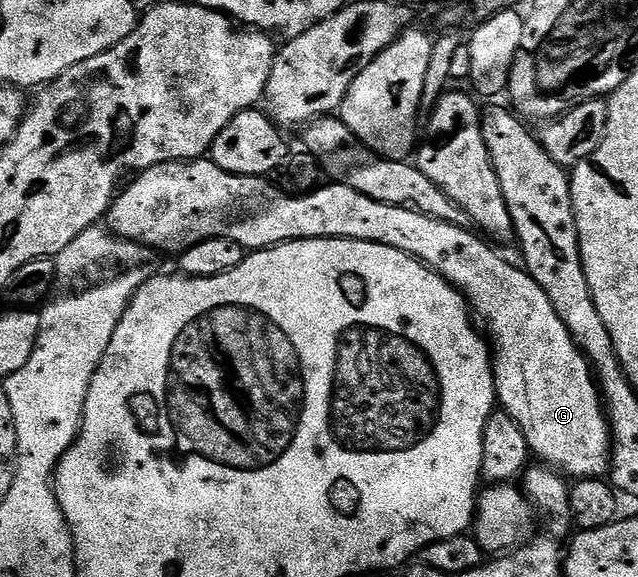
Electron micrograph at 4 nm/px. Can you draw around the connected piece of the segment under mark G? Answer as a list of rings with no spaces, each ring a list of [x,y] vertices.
[[[208,157],[151,167],[139,172],[133,178],[136,180],[113,199],[106,216],[107,230],[141,248],[153,247],[156,251],[173,253],[185,251],[207,239],[229,239],[249,252],[299,239],[361,239],[390,245],[390,249],[398,249],[424,263],[431,271],[437,271],[463,294],[475,318],[488,326],[496,398],[502,410],[515,421],[518,429],[522,429],[529,452],[535,458],[537,455],[543,466],[572,481],[596,481],[609,474],[612,433],[592,365],[570,337],[566,325],[562,325],[562,317],[554,313],[554,305],[550,305],[550,297],[542,293],[542,285],[538,285],[523,266],[507,263],[496,252],[499,250],[495,246],[471,235],[474,234],[471,230],[468,232],[459,224],[426,217],[414,213],[414,209],[378,203],[341,183],[329,182],[307,195],[287,195],[275,182],[268,180],[267,183],[258,175],[226,173]]]

